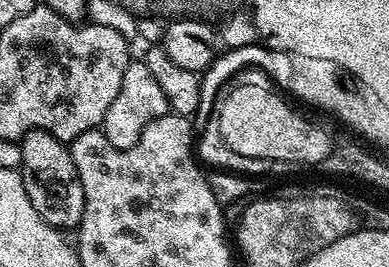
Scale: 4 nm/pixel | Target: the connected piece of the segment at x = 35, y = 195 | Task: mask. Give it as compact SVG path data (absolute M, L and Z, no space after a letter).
M33 128L27 136L22 137L21 174L24 190L28 190L28 198L32 206L52 227L59 230L77 229L84 214L84 186L80 186L80 174L76 174L76 166L70 157L70 149L63 141L57 140L39 128Z

